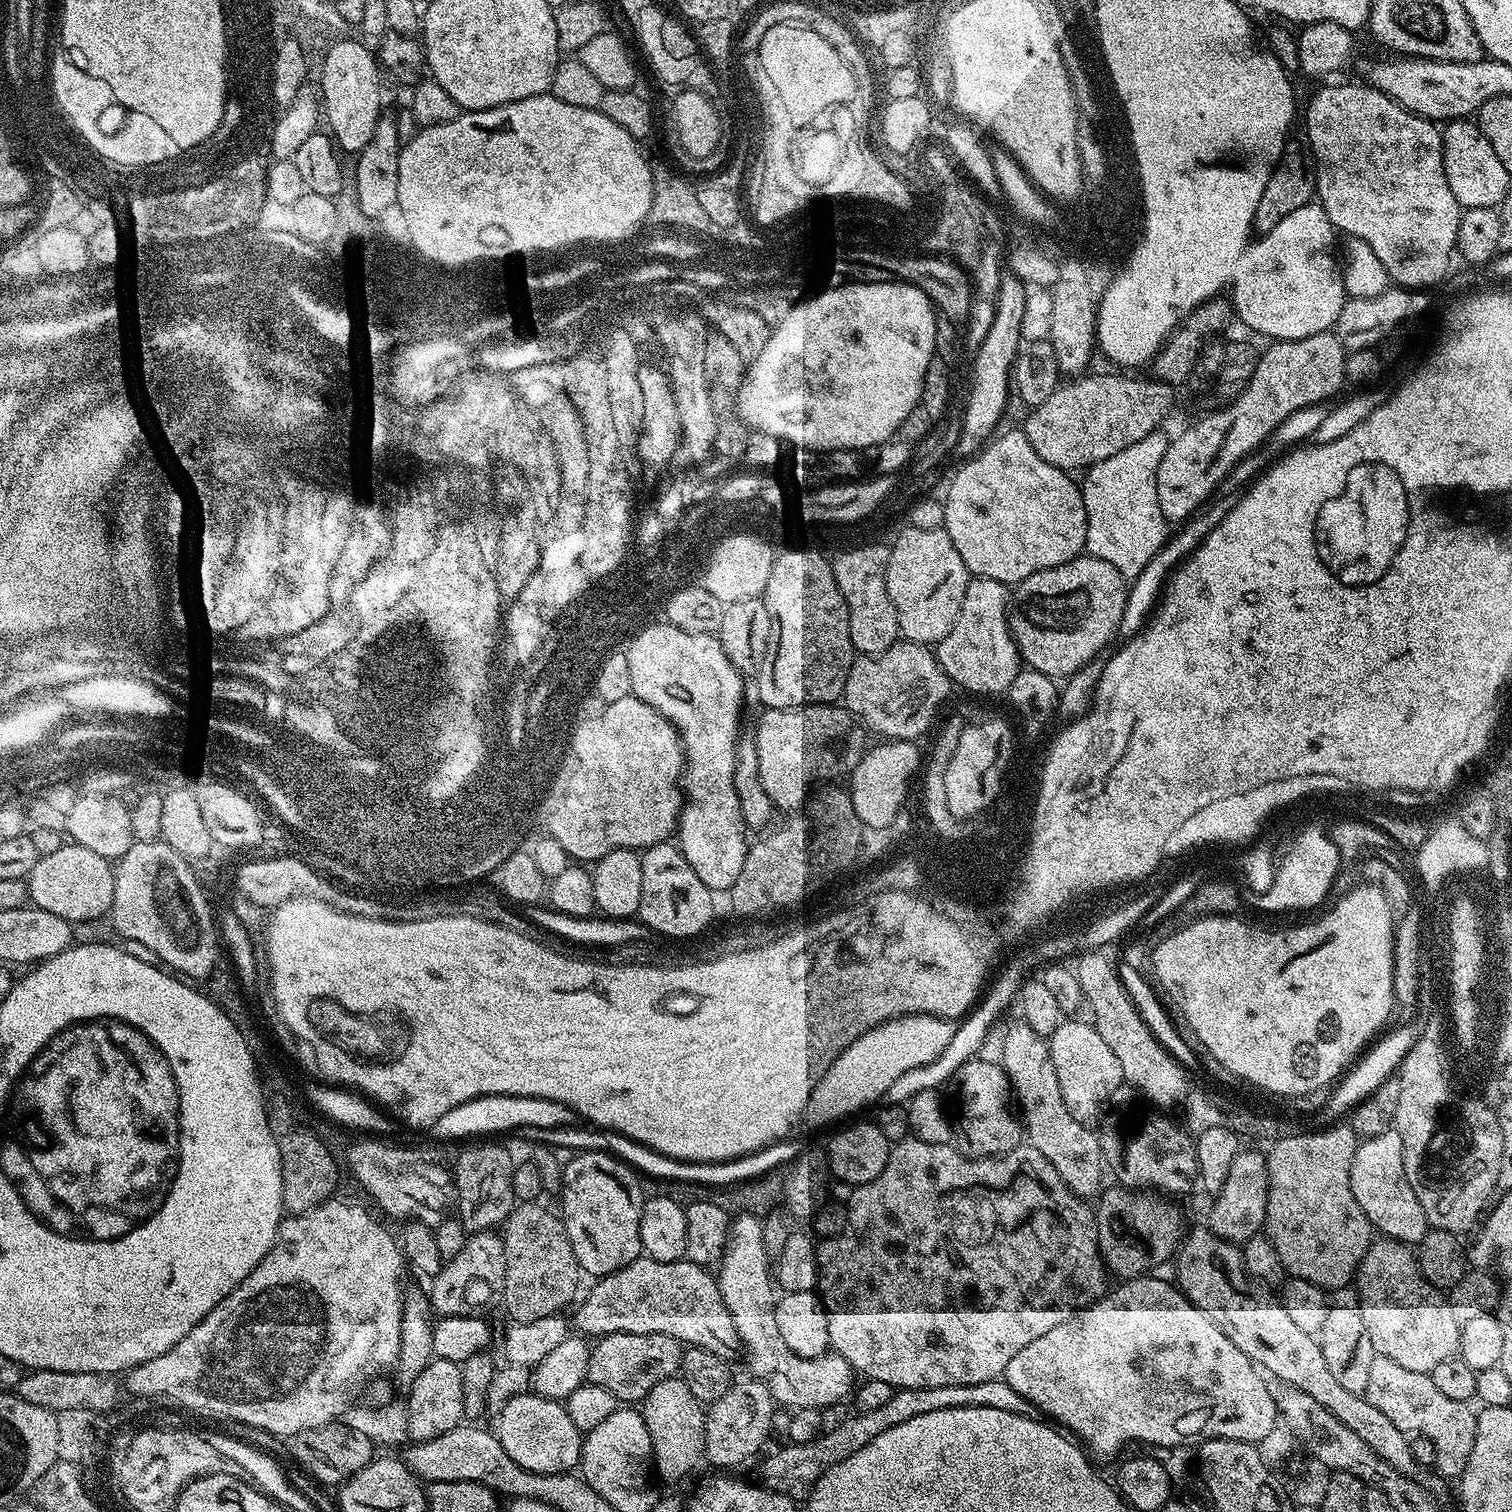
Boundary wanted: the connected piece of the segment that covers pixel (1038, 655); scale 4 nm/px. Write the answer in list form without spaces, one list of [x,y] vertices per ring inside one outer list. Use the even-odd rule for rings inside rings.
[[[1087,554],[1062,566],[1030,574],[1030,578],[1015,585],[1008,614],[1021,661],[1031,671],[1053,678],[1074,675],[1103,648],[1109,647],[1112,639],[1117,639],[1128,590],[1124,576],[1110,562]]]

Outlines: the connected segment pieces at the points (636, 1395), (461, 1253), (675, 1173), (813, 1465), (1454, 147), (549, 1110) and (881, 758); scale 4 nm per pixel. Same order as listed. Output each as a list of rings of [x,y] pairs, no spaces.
[[[615,1332],[599,1337],[591,1345],[587,1383],[603,1386],[617,1402],[643,1402],[646,1394],[666,1378],[680,1371],[682,1345],[666,1334],[626,1334]]]
[[[499,1231],[473,1232],[468,1241],[454,1254],[454,1258],[444,1261],[437,1276],[431,1277],[431,1308],[437,1317],[471,1316],[479,1313],[492,1299],[504,1290],[506,1278],[506,1254],[504,1237]]]
[[[612,1132],[612,1140],[608,1140],[608,1144],[612,1144],[612,1152],[615,1148],[620,1148],[619,1159],[627,1162],[633,1169],[639,1170],[641,1173],[649,1172],[652,1176],[662,1176],[665,1181],[669,1180],[693,1180],[700,1181],[703,1184],[734,1184],[743,1182],[753,1178],[763,1177],[771,1168],[787,1165],[796,1159],[798,1155],[798,1147],[792,1141],[792,1138],[785,1138],[769,1148],[762,1148],[759,1152],[749,1152],[747,1156],[737,1156],[731,1160],[723,1162],[689,1162],[687,1160],[677,1160],[670,1156],[664,1156],[660,1152],[655,1152],[653,1148],[647,1148],[645,1144],[639,1144],[637,1140],[632,1140],[628,1136],[622,1136],[618,1132]]]
[[[884,1408],[884,1412],[876,1412],[876,1416],[868,1416],[865,1412],[862,1412],[861,1415],[864,1420],[856,1418],[856,1424],[844,1422],[842,1423],[844,1428],[840,1426],[838,1430],[829,1433],[821,1432],[818,1438],[814,1438],[810,1442],[785,1443],[779,1449],[781,1452],[776,1452],[761,1462],[759,1483],[772,1492],[789,1496],[794,1502],[807,1500],[812,1492],[812,1487],[818,1482],[818,1478],[822,1474],[826,1474],[826,1470],[830,1470],[830,1466],[838,1466],[838,1462],[842,1462],[842,1458],[850,1458],[848,1452],[852,1454],[852,1448],[862,1450],[860,1444],[866,1446],[864,1440],[868,1440],[868,1432],[882,1434],[880,1428],[884,1428],[884,1424],[892,1426],[892,1416],[896,1416],[896,1408]]]
[[[1468,118],[1449,120],[1443,125],[1442,139],[1446,182],[1450,182],[1450,190],[1454,190],[1461,209],[1496,208],[1503,204],[1510,194],[1510,178],[1506,166],[1502,166],[1498,154],[1494,154],[1494,146],[1490,146],[1486,134],[1482,134],[1479,123]]]
[[[488,1095],[472,1099],[470,1102],[448,1110],[442,1114],[430,1129],[431,1135],[446,1140],[454,1138],[478,1138],[480,1134],[492,1132],[508,1132],[523,1125],[536,1125],[540,1127],[564,1127],[575,1123],[576,1115],[572,1108],[553,1100],[534,1099],[532,1096]]]
[[[888,740],[887,742],[880,742],[884,744],[880,744],[877,748],[869,747],[867,751],[865,751],[864,756],[858,762],[858,766],[852,769],[850,773],[850,779],[852,779],[852,784],[850,783],[850,791],[852,794],[852,801],[854,802],[854,810],[858,810],[860,816],[864,816],[864,820],[869,820],[872,824],[884,824],[884,820],[892,821],[892,814],[896,812],[896,804],[900,804],[900,792],[904,792],[904,783],[908,781],[909,773],[914,773],[915,770],[919,769],[922,764],[922,758],[920,762],[920,752],[916,749],[917,745],[913,743],[911,740]]]

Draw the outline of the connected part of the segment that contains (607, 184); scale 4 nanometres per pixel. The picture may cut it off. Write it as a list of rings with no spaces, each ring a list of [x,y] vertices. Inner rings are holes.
[[[545,94],[531,96],[525,100],[515,100],[497,108],[487,108],[481,112],[465,111],[456,120],[438,126],[420,128],[413,140],[401,147],[397,162],[396,203],[404,216],[412,240],[419,245],[421,252],[436,260],[463,261],[478,256],[499,256],[517,249],[544,248],[548,245],[564,244],[564,241],[578,240],[581,237],[620,237],[635,234],[641,220],[646,218],[648,209],[649,179],[648,169],[641,159],[639,143],[618,122],[606,118],[604,113],[594,108],[579,108],[562,102],[557,96]]]

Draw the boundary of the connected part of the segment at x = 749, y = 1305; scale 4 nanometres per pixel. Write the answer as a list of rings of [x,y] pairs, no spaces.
[[[737,1215],[732,1220],[731,1239],[728,1241],[728,1247],[724,1250],[724,1257],[718,1261],[720,1293],[724,1299],[724,1304],[732,1311],[734,1326],[740,1335],[741,1345],[746,1349],[746,1352],[748,1348],[748,1356],[752,1359],[751,1375],[757,1380],[764,1381],[770,1390],[772,1399],[776,1401],[777,1405],[788,1410],[798,1408],[823,1409],[830,1407],[831,1404],[847,1401],[854,1388],[854,1383],[852,1384],[854,1373],[850,1362],[846,1362],[846,1358],[835,1354],[825,1354],[818,1358],[802,1358],[798,1354],[794,1354],[794,1350],[790,1350],[790,1346],[786,1346],[786,1342],[782,1342],[782,1338],[778,1334],[774,1311],[778,1296],[774,1291],[774,1276],[770,1271],[768,1248],[764,1245],[764,1228],[760,1224],[763,1223],[759,1216]]]

